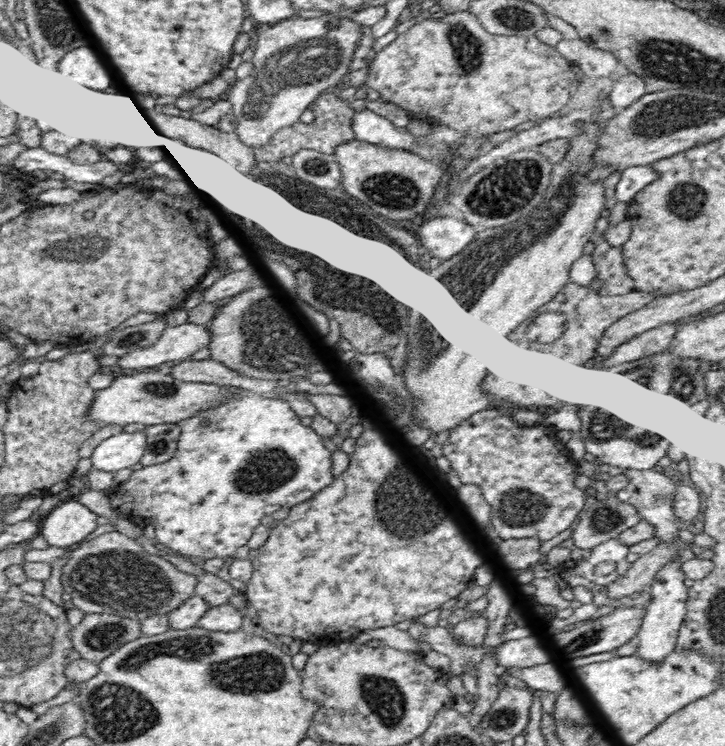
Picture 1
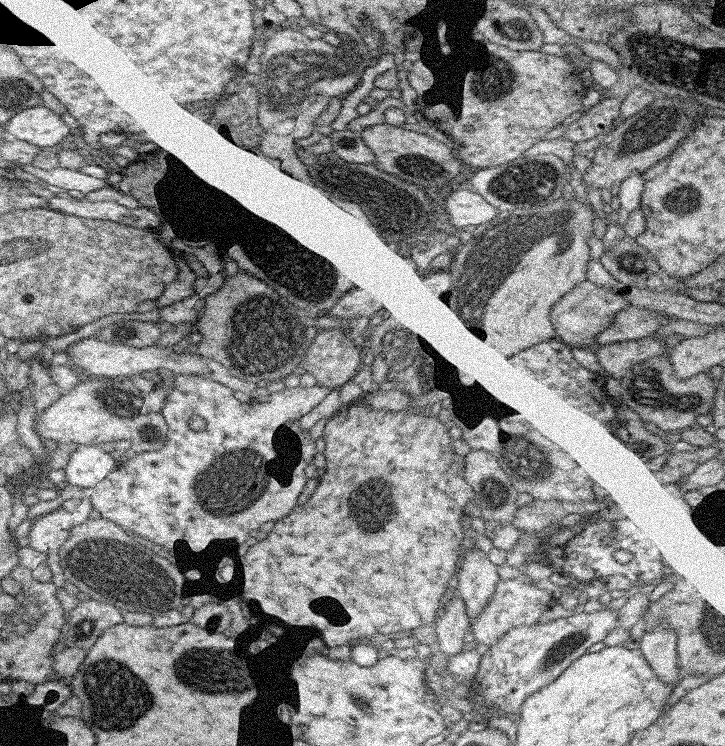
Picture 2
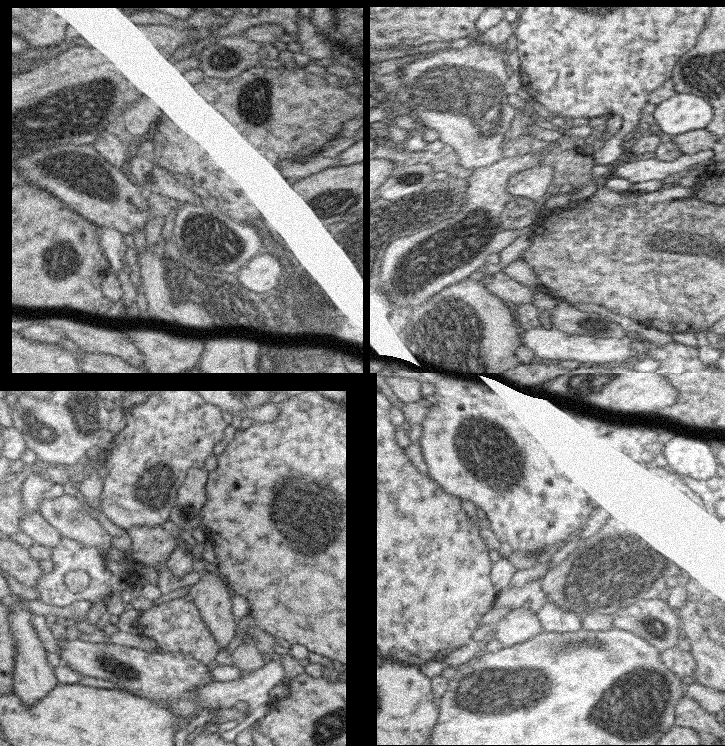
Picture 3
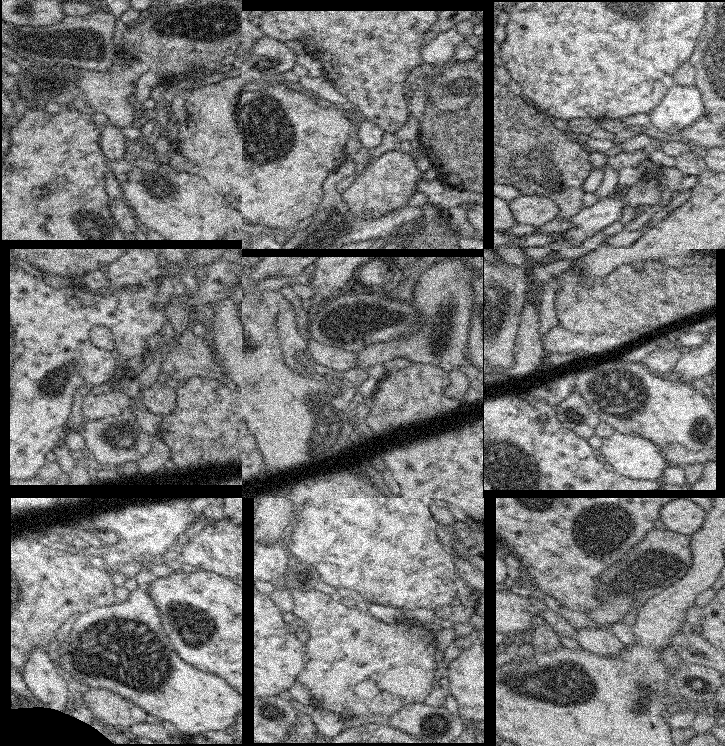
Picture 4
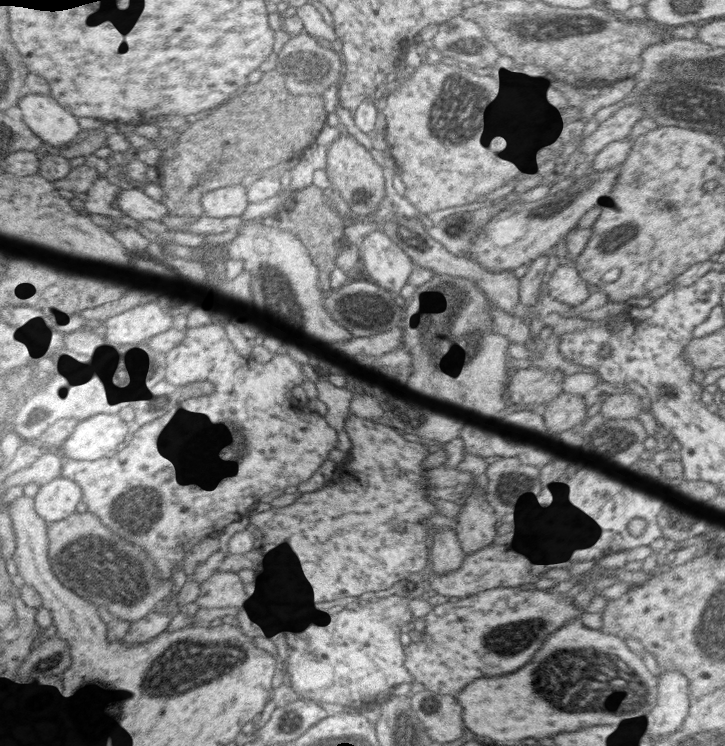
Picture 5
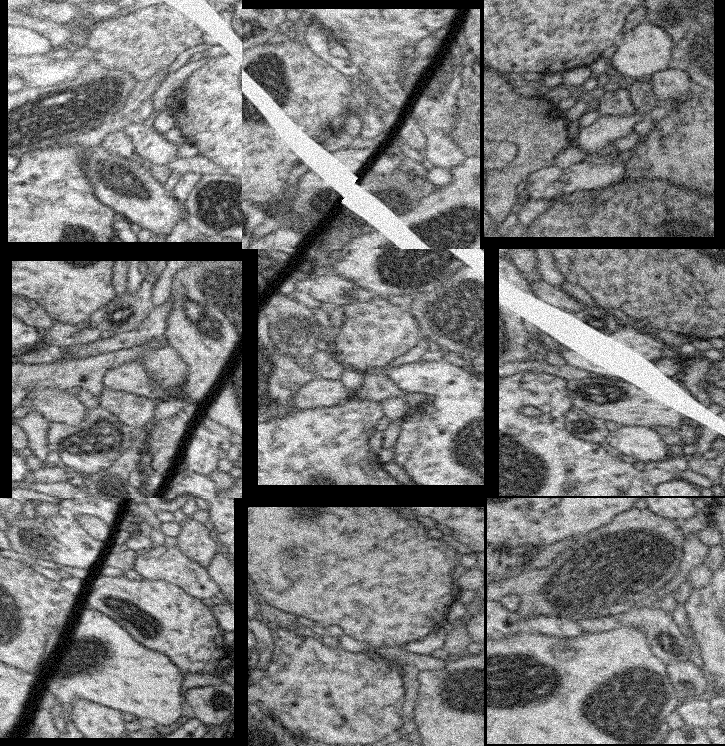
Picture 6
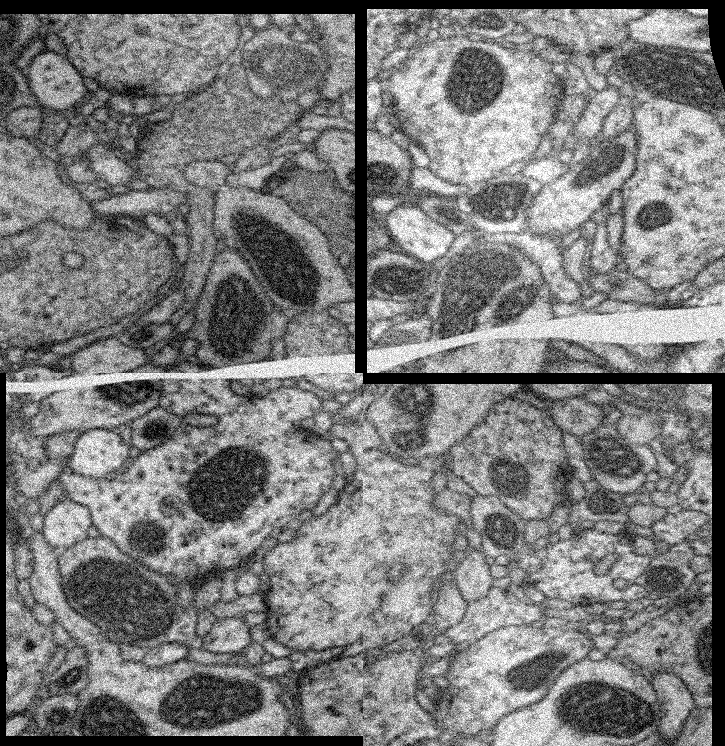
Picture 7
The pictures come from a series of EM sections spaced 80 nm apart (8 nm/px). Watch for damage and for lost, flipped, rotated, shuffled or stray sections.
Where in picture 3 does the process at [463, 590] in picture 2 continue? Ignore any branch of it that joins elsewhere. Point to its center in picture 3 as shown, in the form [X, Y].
[215, 602]

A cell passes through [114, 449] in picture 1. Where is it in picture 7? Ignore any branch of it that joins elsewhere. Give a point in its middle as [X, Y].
[98, 452]

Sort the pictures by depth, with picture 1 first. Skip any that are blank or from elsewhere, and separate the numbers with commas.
1, 3, 2, 6, 7, 5, 4

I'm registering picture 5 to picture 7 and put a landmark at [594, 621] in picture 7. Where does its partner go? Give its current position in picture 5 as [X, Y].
[601, 578]

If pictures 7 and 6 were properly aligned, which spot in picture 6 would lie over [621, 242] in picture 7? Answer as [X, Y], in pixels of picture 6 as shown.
[118, 279]

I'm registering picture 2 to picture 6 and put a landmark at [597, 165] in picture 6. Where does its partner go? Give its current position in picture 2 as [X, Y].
[91, 205]

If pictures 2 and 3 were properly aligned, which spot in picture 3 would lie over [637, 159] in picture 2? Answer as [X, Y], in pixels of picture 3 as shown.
[112, 215]

